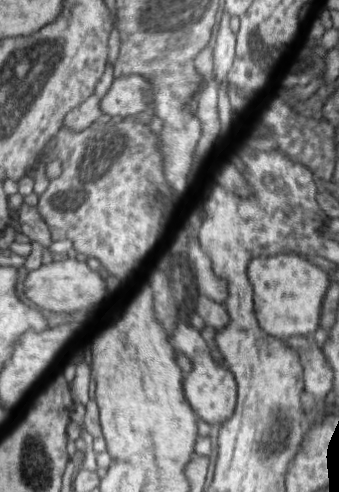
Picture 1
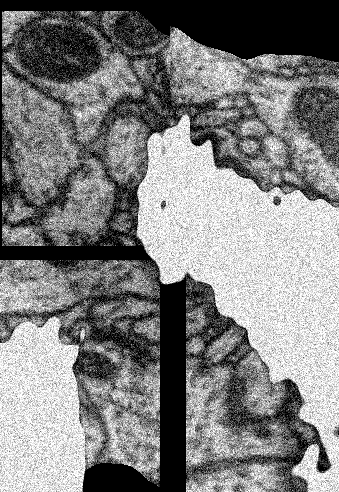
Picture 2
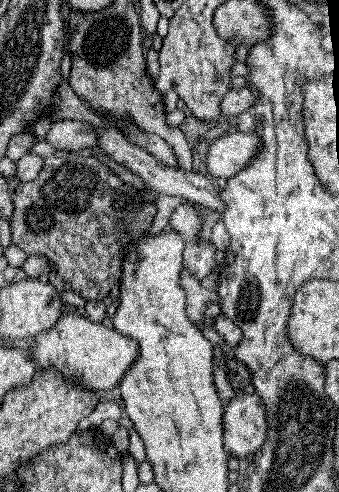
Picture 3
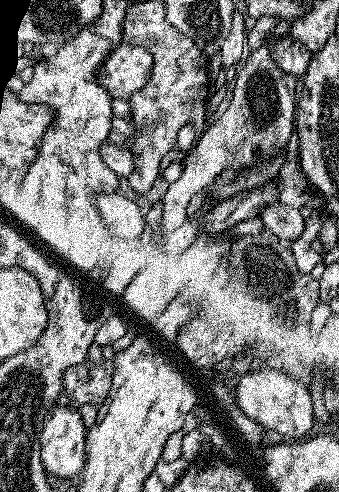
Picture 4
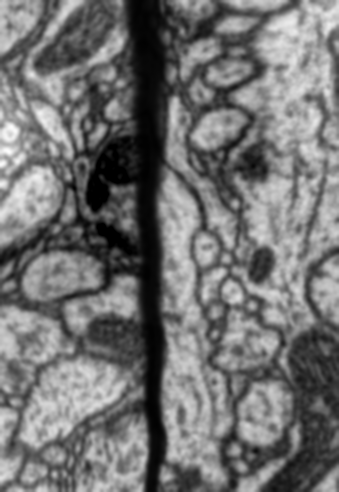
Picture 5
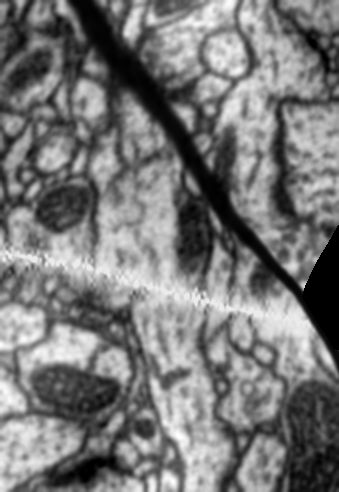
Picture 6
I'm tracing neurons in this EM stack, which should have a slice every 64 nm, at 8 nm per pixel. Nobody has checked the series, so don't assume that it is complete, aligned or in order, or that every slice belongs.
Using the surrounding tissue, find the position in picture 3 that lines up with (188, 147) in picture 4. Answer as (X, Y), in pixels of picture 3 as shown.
(168, 91)

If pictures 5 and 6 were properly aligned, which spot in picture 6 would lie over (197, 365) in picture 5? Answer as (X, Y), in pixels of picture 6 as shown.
(210, 415)

